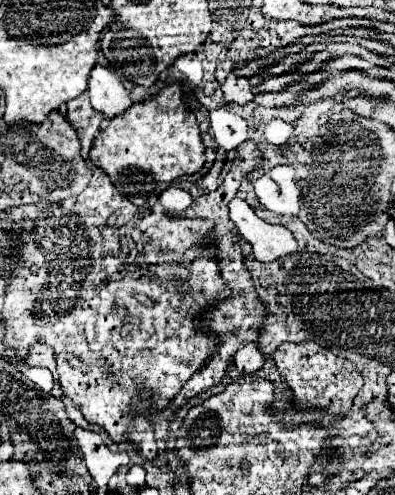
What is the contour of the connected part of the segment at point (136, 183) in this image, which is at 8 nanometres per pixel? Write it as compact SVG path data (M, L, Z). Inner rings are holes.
M179 84L165 86L159 94L140 103L134 103L123 114L111 118L109 126L99 132L89 152L89 160L109 174L115 188L131 200L135 206L143 206L149 196L159 196L175 178L199 172L205 164L205 146L201 142L201 132L195 120L183 102L183 92Z

